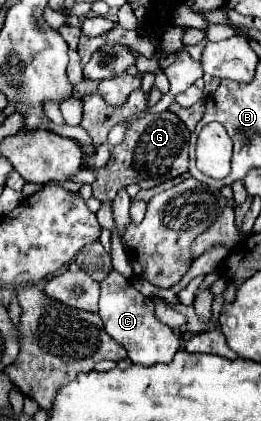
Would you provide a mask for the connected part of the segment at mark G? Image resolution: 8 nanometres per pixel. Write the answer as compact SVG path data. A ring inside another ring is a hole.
M169 110L155 116L147 114L143 118L131 120L125 140L113 150L113 158L109 158L109 162L103 168L93 168L97 172L97 182L93 184L93 198L101 202L111 202L117 190L129 184L139 184L141 188L153 188L161 182L185 174L189 166L187 142L189 142L187 126Z

